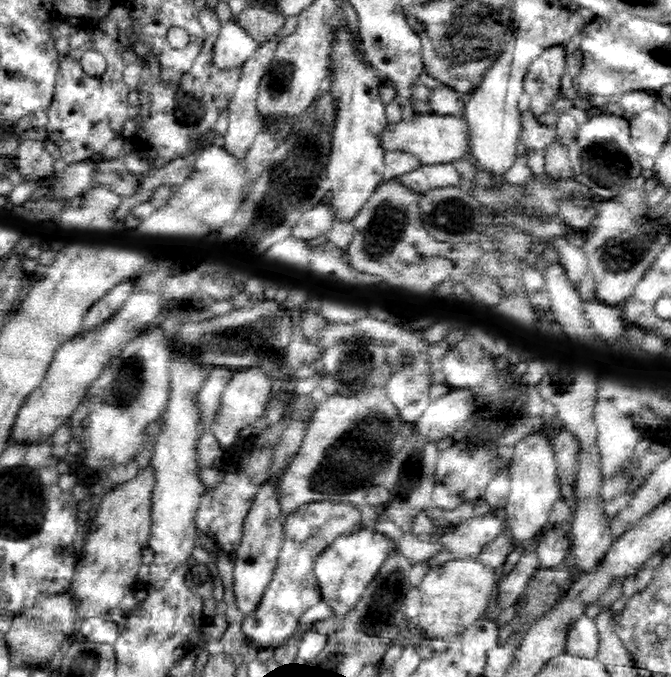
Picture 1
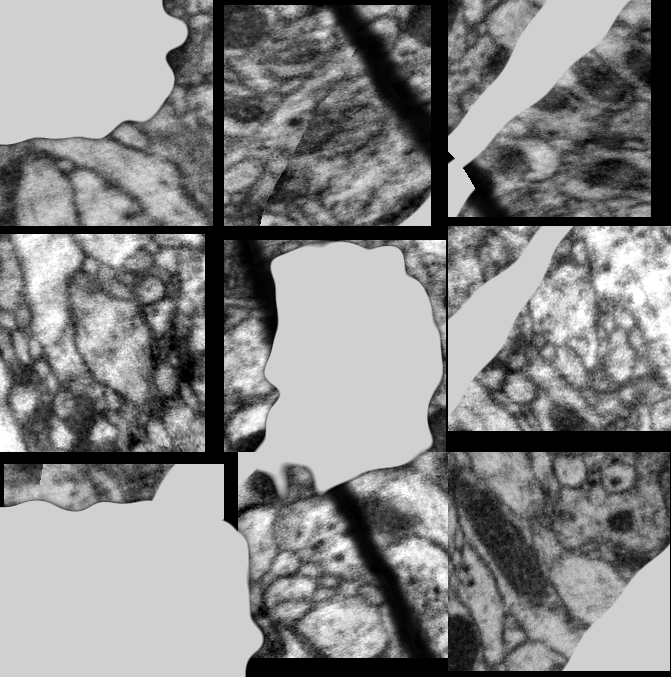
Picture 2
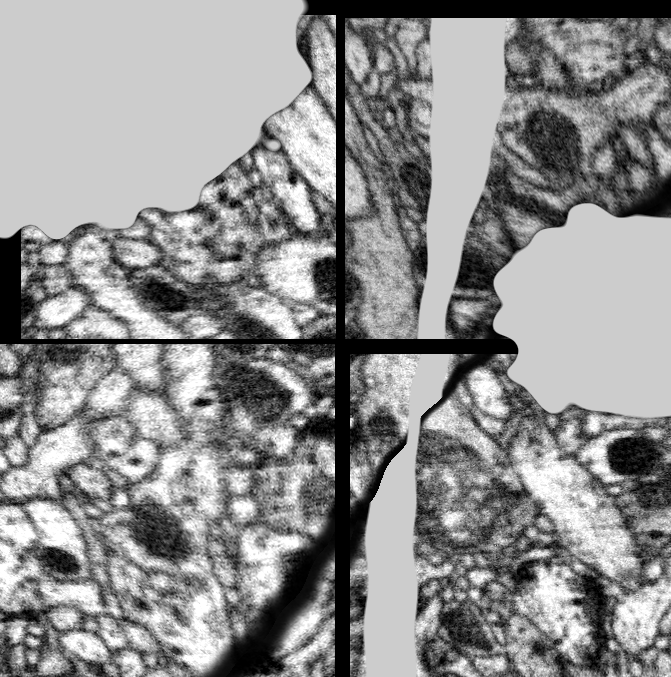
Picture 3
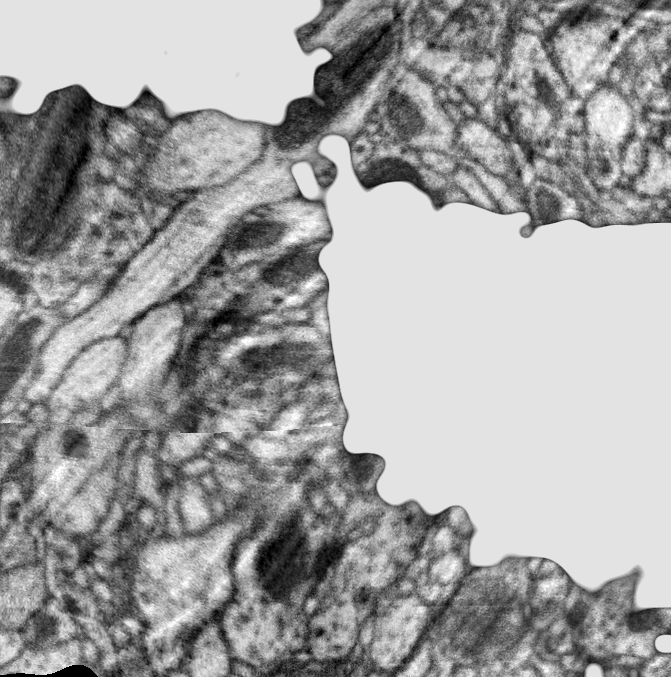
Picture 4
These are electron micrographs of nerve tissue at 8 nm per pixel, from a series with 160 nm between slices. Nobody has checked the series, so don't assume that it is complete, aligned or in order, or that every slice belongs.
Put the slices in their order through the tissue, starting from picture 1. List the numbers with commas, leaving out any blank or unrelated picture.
1, 2, 4, 3

